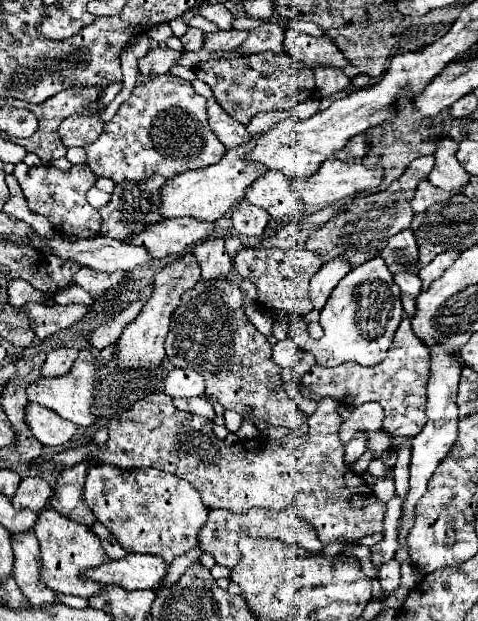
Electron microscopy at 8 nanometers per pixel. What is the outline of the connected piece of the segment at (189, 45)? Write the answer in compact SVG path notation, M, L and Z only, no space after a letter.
M188 29L182 37L180 37L182 45L184 45L184 51L200 51L202 45L204 45L204 31L200 29Z

